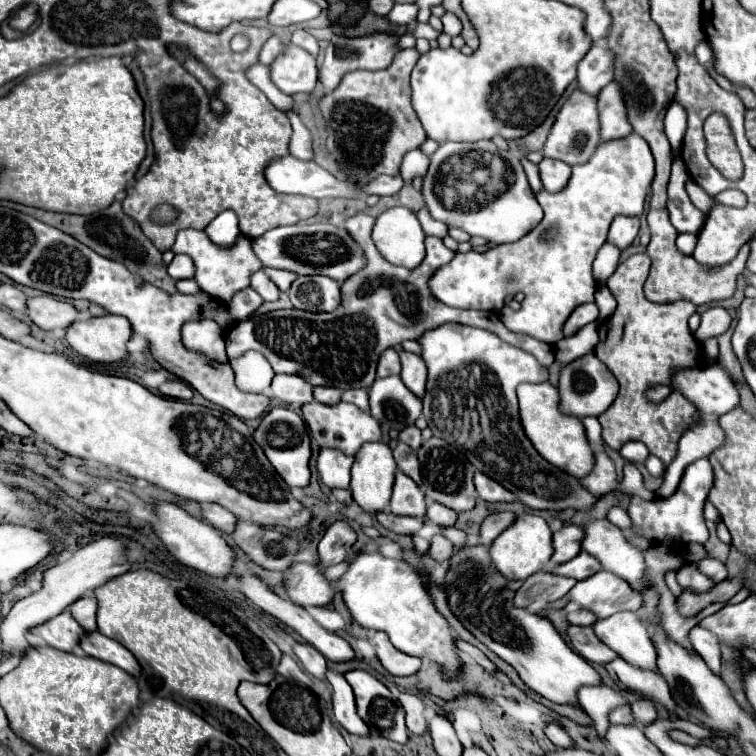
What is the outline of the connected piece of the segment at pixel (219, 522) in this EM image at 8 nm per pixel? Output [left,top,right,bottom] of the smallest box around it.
[202,503,238,533]

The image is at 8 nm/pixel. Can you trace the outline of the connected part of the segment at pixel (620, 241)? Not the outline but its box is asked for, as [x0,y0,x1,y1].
[608,217,640,251]

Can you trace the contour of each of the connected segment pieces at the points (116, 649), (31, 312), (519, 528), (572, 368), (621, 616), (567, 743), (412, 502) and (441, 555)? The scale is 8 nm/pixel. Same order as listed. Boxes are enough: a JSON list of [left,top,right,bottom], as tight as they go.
[[80,631,140,677],[28,295,78,331],[490,515,552,579],[558,353,618,419],[594,611,656,669],[546,723,576,749],[390,471,426,517],[428,533,454,561]]

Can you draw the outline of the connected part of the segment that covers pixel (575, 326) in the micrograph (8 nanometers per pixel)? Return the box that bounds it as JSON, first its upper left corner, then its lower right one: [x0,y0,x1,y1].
[564,303,598,337]

